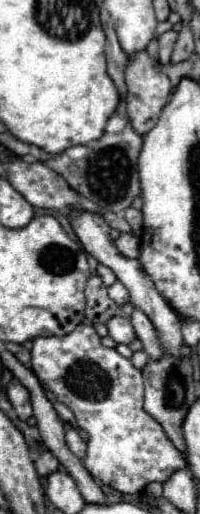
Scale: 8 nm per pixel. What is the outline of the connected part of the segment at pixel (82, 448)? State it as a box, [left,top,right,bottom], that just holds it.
[64,424,86,458]

